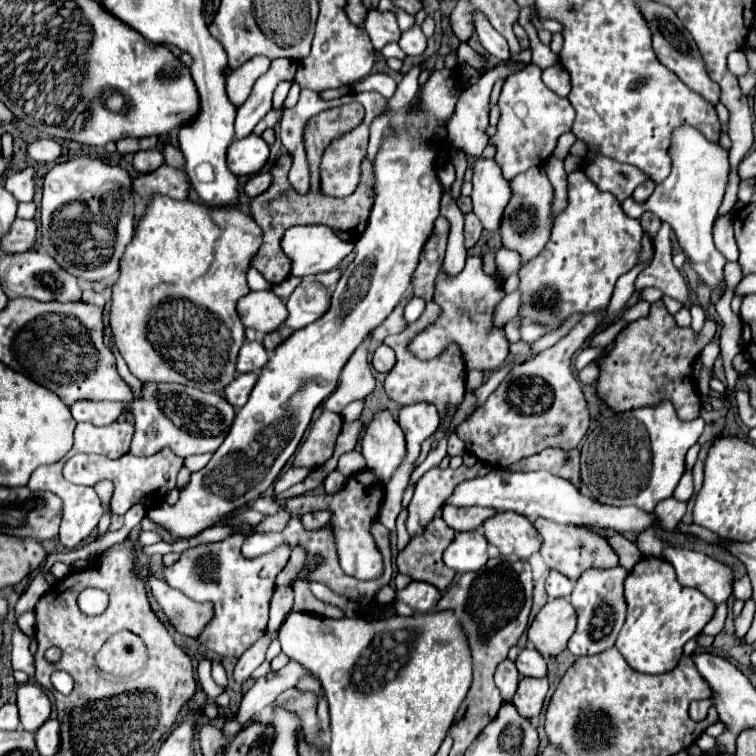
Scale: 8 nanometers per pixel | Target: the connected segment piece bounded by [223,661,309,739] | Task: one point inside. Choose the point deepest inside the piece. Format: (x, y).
(264, 692)

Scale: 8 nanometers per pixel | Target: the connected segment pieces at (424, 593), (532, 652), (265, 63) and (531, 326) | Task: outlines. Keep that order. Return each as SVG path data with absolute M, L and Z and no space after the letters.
M411 581L403 591L397 591L395 609L397 615L425 613L433 609L439 603L439 599L441 599L441 591L435 589L435 585L423 581Z
M525 647L521 649L521 653L517 655L517 661L515 661L519 673L523 677L545 677L547 673L547 665L545 665L545 659L541 657L541 653L533 647Z
M253 57L251 61L247 61L241 69L235 69L229 77L227 77L227 95L231 97L233 105L243 105L245 99L251 93L253 83L259 79L259 75L263 75L269 69L269 59L267 57Z
M529 321L529 323L525 323L525 325L523 325L521 339L525 339L525 341L533 343L533 341L537 341L539 337L543 337L545 333L547 333L547 329L543 329L543 325L535 325L533 321Z

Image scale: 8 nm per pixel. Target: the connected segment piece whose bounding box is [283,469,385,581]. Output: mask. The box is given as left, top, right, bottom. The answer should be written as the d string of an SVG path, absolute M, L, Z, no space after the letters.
M367 469L363 473L355 473L355 477L349 477L347 485L343 485L339 493L291 497L285 501L283 509L291 515L291 519L301 517L305 513L313 513L313 511L329 511L331 519L327 525L331 527L331 533L337 545L337 557L339 557L341 569L359 581L371 581L383 575L383 557L375 545L375 539L371 537L371 525L379 515L383 499L385 499L385 487Z

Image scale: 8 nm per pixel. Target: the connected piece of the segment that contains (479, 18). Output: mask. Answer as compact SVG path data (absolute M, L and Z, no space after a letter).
M475 15L475 31L477 31L477 35L479 35L481 45L483 45L493 57L497 57L501 63L511 63L511 53L509 53L509 49L507 49L505 37L499 35L483 15Z

